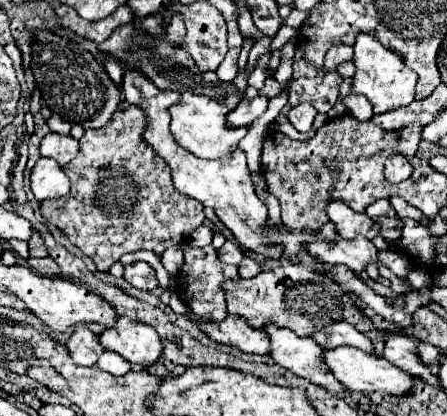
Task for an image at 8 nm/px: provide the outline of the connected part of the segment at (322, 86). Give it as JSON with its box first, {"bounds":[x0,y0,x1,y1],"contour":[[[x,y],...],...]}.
{"bounds":[291,59,341,113],"contour":[[[300,59],[293,65],[291,79],[291,107],[299,103],[311,103],[317,113],[327,113],[339,99],[341,75],[335,71],[308,71],[308,64]]]}

